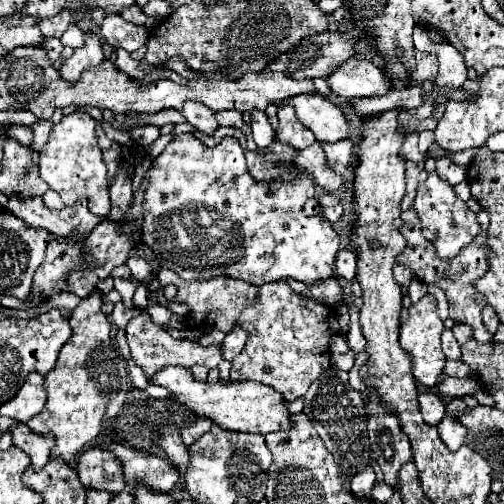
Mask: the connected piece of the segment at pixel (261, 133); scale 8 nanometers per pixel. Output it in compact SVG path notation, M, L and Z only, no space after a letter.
M252 111L250 117L252 117L250 127L252 127L252 135L254 135L254 141L256 141L258 149L268 147L274 141L274 129L272 129L270 121L266 119L264 111Z

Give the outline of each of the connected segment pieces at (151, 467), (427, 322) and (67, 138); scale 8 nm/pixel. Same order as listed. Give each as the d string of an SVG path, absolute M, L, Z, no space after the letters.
M104 445L104 449L112 451L124 465L124 477L128 481L126 491L134 495L138 485L148 485L152 491L168 493L178 483L178 471L170 465L170 461L152 455L128 449L124 445Z
M428 293L418 303L410 305L408 311L410 311L408 321L404 325L400 325L400 347L412 357L414 379L422 385L434 387L440 381L442 369L446 363L446 357L442 355L442 347L440 347L440 335L444 331L444 323L438 317L438 301Z
M70 113L64 115L60 123L56 123L50 131L50 139L40 153L40 177L54 189L66 205L74 205L76 199L86 197L91 213L107 217L111 210L111 202L107 180L107 168L102 161L102 151L96 145L94 135L94 119L88 113Z

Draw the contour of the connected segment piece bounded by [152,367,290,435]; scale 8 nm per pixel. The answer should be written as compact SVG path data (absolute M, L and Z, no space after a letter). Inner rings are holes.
M162 367L152 375L152 383L168 389L180 407L188 409L196 417L206 417L212 423L226 427L230 431L244 433L272 433L290 427L290 413L286 401L272 387L254 381L198 381L186 367Z

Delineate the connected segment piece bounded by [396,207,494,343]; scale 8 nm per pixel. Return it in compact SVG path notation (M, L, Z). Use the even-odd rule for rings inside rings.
M410 207L408 211L402 213L402 227L400 227L400 235L406 239L406 247L404 251L396 257L398 263L406 265L408 269L412 269L412 273L422 281L422 283L432 283L432 285L438 285L446 297L448 297L448 303L450 303L450 319L454 319L456 323L466 323L472 327L474 331L474 339L480 341L480 343L486 343L486 341L492 341L492 333L488 333L482 325L482 309L486 307L486 299L474 289L474 283L490 269L488 265L488 245L486 245L486 239L488 239L488 233L486 231L480 231L474 241L470 243L470 247L462 247L462 251L450 259L450 261L444 261L444 259L438 259L436 251L434 251L434 245L422 235L422 227L418 223L418 215L416 211Z

